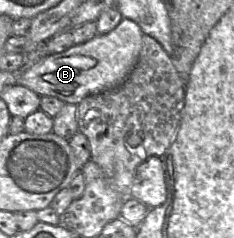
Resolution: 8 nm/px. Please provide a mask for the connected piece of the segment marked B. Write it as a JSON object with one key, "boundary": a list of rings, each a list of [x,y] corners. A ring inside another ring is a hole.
{"boundary":[[[123,18],[112,31],[97,34],[91,40],[74,44],[63,52],[47,55],[31,67],[22,69],[17,84],[40,96],[52,96],[64,103],[78,105],[87,96],[123,85],[138,62],[143,34],[134,21]]]}

